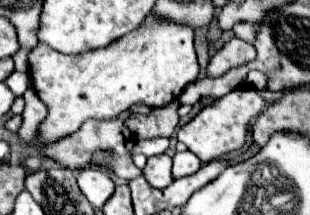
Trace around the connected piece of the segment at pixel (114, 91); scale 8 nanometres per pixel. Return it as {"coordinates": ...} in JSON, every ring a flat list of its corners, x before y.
{"coordinates":[[146,18,138,30,122,36,106,48,90,50,76,56,66,56,52,50,46,44,38,44,30,52,30,74,34,80,34,90,38,98,46,104,48,116,38,126,38,136,34,140,34,150,42,152,42,146,50,146,60,138,76,132,86,120,114,120,120,112,128,110,132,104,146,104,150,108,162,108,174,102,186,84,198,78,198,60,194,52,194,30,184,24,162,22]]}

